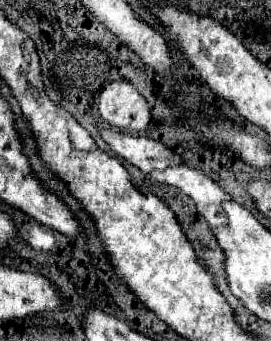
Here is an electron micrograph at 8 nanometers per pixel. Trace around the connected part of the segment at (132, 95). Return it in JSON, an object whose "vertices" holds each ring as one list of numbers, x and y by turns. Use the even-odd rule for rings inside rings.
{"vertices":[[127,80,110,82,99,96,98,107,104,121,126,132,144,132,152,120,146,98]]}

